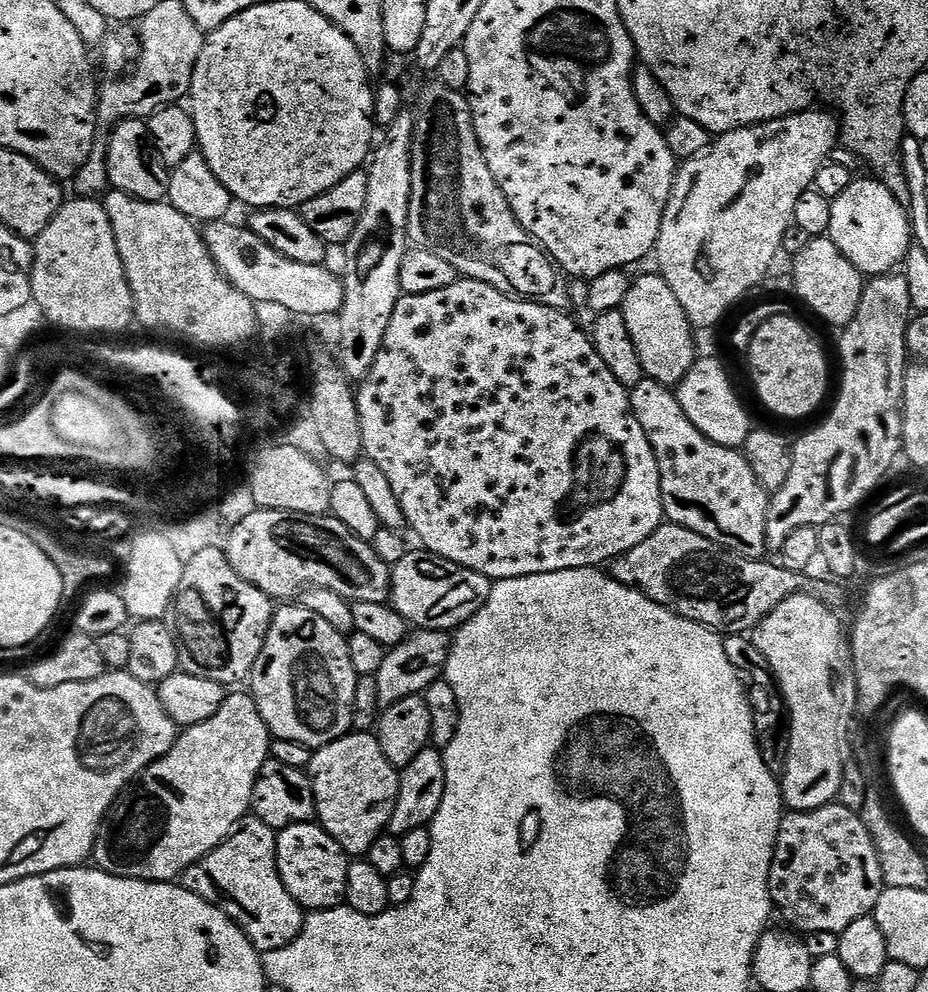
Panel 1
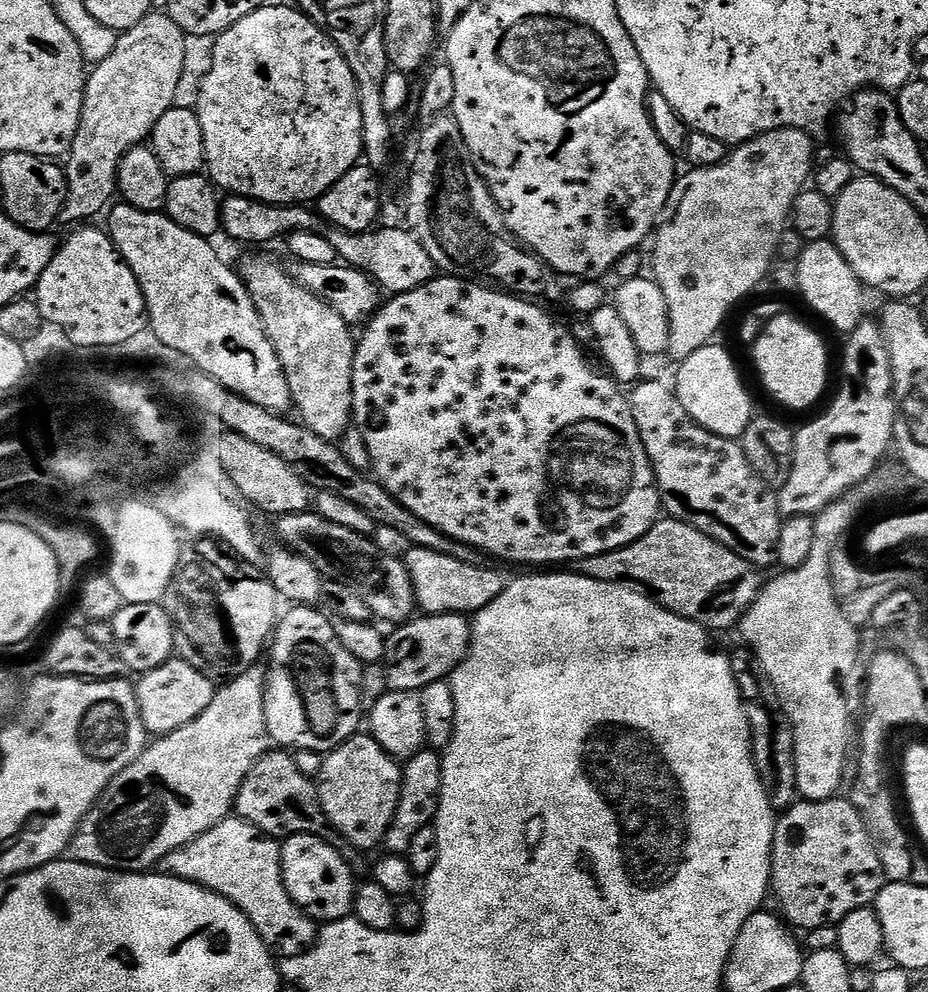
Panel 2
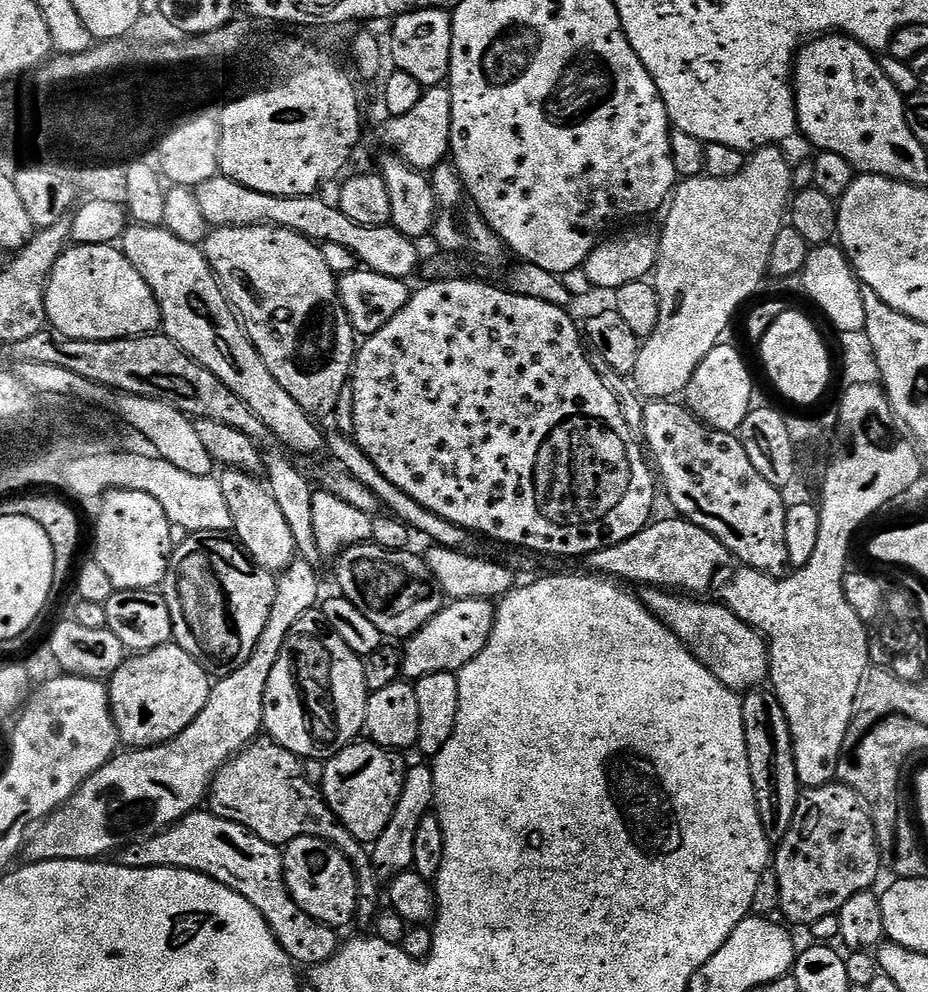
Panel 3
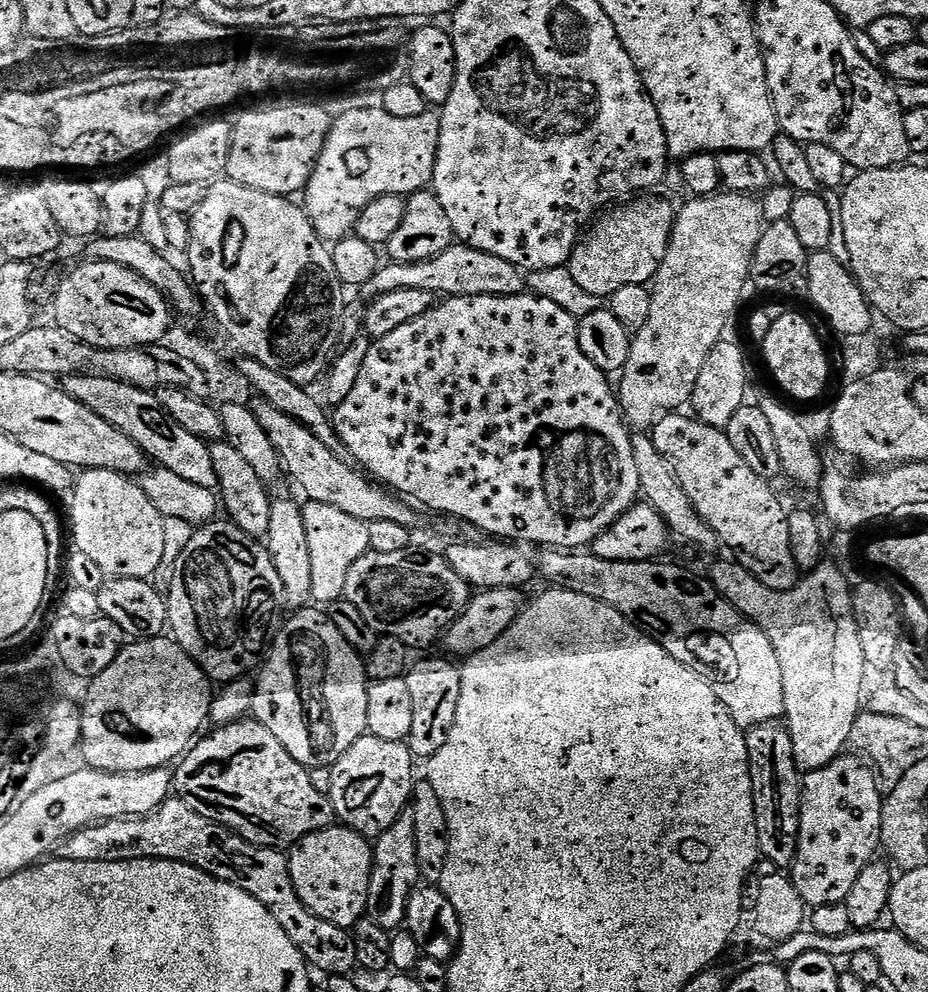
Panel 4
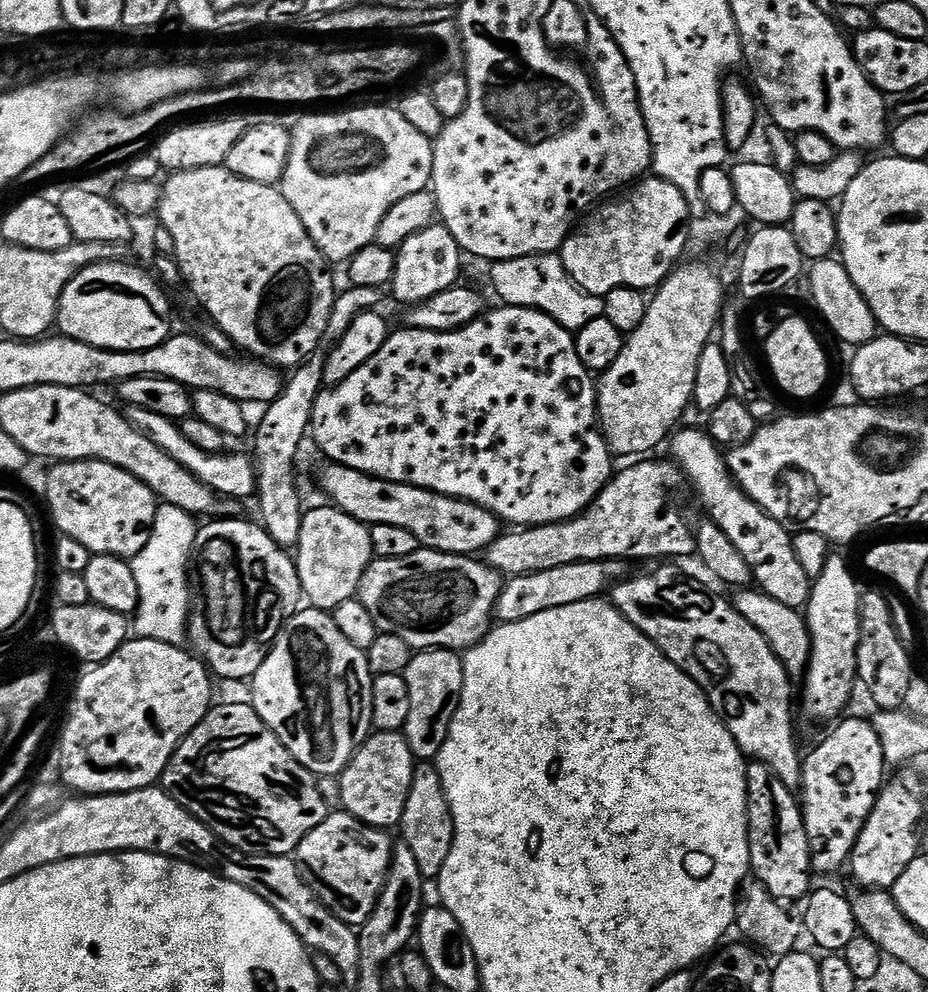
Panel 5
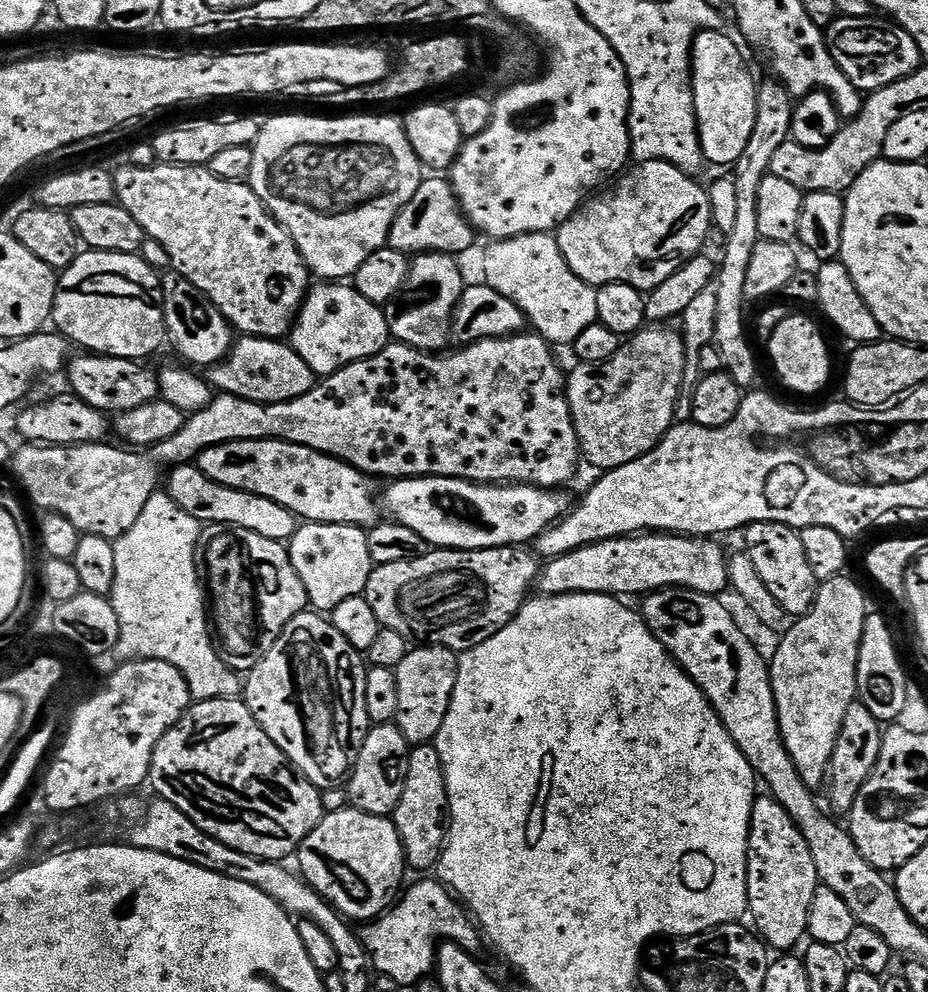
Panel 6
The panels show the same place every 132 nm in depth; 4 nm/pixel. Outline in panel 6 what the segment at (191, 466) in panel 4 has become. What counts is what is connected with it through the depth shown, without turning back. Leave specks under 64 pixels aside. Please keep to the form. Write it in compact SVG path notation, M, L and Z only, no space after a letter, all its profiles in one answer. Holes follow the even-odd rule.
M243 440L219 444L200 453L198 467L202 470L202 474L206 474L206 478L222 486L230 486L234 490L246 490L250 494L270 498L270 502L286 506L286 510L290 510L304 522L372 526L378 520L376 517L378 488L376 492L375 486L372 485L375 484L373 477L366 472L359 472L344 460L335 460L333 456L327 456L318 450L310 450L306 446L298 446L285 440Z

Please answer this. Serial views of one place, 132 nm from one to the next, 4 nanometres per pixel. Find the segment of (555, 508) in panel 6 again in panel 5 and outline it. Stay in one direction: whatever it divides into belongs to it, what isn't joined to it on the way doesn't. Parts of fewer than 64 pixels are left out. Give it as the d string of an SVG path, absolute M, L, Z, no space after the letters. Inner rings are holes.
M325 463L320 472L320 488L329 496L335 507L341 508L350 518L369 526L385 524L386 526L402 526L402 530L410 530L414 538L425 548L433 548L436 552L449 552L455 556L472 556L483 553L494 542L494 538L502 531L501 521L494 514L490 514L482 506L469 500L459 500L453 496L443 496L425 488L415 488L409 484L395 484L389 480L381 480L378 476L367 476L353 468L341 464Z

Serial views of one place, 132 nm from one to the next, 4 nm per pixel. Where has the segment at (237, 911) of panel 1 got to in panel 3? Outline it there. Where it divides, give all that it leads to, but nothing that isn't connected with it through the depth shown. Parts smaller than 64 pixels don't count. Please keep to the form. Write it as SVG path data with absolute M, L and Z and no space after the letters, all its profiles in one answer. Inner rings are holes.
M207 810L191 812L154 838L121 848L118 862L124 868L185 868L200 872L242 894L242 898L246 898L246 902L250 902L260 911L262 918L266 918L274 938L297 965L326 964L334 958L337 948L341 947L342 940L336 937L339 936L337 929L329 928L306 914L288 893L281 849L258 838L249 828L213 816Z

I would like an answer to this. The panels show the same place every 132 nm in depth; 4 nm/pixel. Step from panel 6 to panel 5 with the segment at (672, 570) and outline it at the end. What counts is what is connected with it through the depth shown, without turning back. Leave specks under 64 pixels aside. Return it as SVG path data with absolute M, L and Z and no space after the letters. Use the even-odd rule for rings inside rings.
M579 560L570 566L554 566L554 570L542 570L538 574L513 576L500 592L495 619L501 625L511 626L514 622L534 618L534 614L542 614L542 610L554 610L558 606L603 597L613 584L625 579L624 568L623 560Z

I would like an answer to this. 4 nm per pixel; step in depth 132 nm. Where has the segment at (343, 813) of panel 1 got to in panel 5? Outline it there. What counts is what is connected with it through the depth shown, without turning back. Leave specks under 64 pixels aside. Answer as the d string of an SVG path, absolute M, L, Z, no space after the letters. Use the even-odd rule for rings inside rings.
M377 731L369 735L338 777L343 811L372 828L395 829L410 794L413 771L414 757L400 732Z

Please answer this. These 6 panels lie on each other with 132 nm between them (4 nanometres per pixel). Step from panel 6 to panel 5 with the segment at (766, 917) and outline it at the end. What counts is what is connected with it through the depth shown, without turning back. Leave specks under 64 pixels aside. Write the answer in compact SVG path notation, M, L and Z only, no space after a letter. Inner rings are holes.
M759 762L748 764L748 837L750 838L751 875L760 882L770 895L779 902L803 901L813 887L812 847L806 834L804 813L797 793L770 770L770 766Z

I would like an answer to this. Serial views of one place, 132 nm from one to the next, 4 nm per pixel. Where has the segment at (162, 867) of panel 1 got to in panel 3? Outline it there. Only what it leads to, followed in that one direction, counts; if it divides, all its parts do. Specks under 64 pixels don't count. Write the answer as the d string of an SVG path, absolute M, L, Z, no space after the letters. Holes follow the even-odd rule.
M299 558L293 560L287 570L279 573L274 606L270 606L270 618L266 622L266 630L262 630L262 638L258 638L258 646L254 646L254 654L241 668L221 675L213 683L210 698L206 706L202 706L202 714L198 714L198 718L194 718L194 722L190 722L190 726L186 726L182 734L167 740L164 744L128 750L125 751L125 756L123 754L113 756L110 763L95 772L63 806L57 808L31 833L26 844L27 859L32 862L37 860L96 862L101 858L111 857L108 856L111 852L112 855L119 853L121 848L127 848L129 844L139 844L141 840L154 838L160 832L165 832L172 824L177 824L179 820L189 816L191 812L197 811L207 801L208 788L217 770L261 735L264 726L264 695L266 682L270 682L270 670L274 670L274 662L278 662L290 630L294 630L294 626L298 626L302 617L321 603L320 574L317 569L310 566L310 562Z

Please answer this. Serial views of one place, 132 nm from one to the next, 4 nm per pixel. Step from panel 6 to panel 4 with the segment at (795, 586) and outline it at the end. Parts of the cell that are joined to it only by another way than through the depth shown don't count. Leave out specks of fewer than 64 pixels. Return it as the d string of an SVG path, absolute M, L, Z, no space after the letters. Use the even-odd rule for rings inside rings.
M669 414L650 430L650 435L658 453L662 454L670 462L678 482L686 495L693 503L694 510L714 530L717 541L728 548L733 548L738 555L738 563L743 568L749 568L761 582L770 586L770 590L790 590L795 584L800 583L802 573L800 567L794 562L794 554L790 550L790 526L788 525L789 509L784 508L782 501L776 497L773 485L763 480L754 470L750 470L749 464L742 459L742 454L734 450L727 431L706 425L691 415Z

